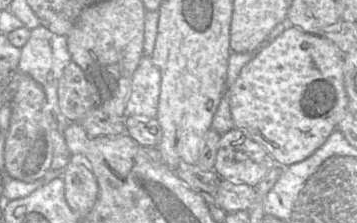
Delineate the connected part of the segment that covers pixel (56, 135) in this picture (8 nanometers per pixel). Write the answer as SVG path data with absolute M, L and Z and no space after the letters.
M42 25L30 30L30 38L23 47L20 48L21 55L16 74L28 74L39 83L45 93L45 104L43 113L47 117L47 122L51 127L53 139L53 159L51 169L64 170L70 161L71 154L64 139L64 130L72 123L62 114L58 105L57 88L58 81L64 69L71 62L71 55L67 48L66 36L52 33Z

